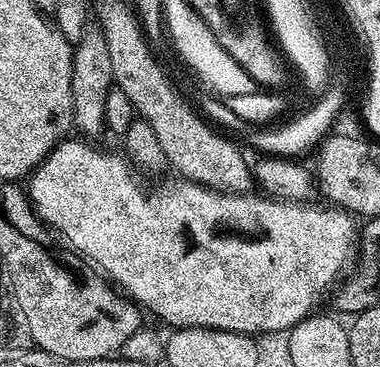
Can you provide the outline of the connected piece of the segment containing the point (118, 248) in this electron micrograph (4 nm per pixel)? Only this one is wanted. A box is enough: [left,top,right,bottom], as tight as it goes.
[29,136,356,336]

